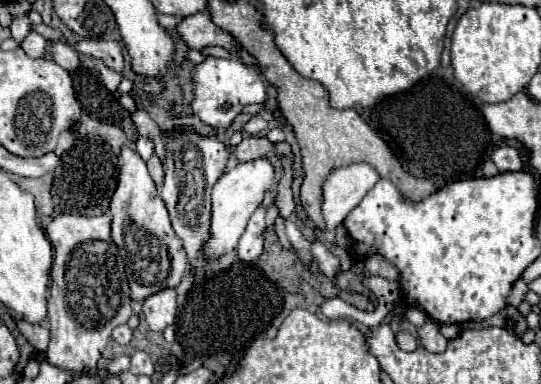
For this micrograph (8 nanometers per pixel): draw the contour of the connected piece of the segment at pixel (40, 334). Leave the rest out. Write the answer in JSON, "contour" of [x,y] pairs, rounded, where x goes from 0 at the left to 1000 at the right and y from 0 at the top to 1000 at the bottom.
{"contour":[[[35,836],[31,852],[68,919],[87,914],[87,898],[91,898],[91,852],[87,846],[54,846],[50,836]]]}

